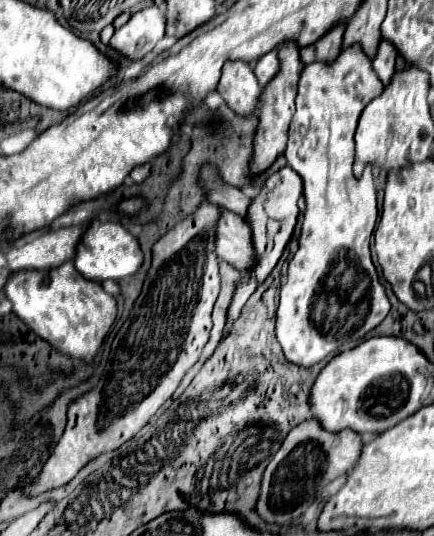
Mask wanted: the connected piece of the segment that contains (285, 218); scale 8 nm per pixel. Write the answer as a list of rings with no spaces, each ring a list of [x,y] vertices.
[[[282,167],[280,171],[276,171],[274,175],[268,177],[262,193],[258,193],[248,209],[248,217],[246,221],[250,223],[252,229],[252,241],[254,241],[254,255],[256,255],[256,265],[254,269],[248,273],[250,279],[244,283],[238,283],[232,305],[228,309],[228,325],[226,331],[230,331],[232,323],[238,319],[240,309],[244,307],[244,303],[248,301],[248,297],[254,293],[254,289],[270,275],[270,271],[274,269],[274,265],[278,263],[284,247],[288,245],[292,231],[296,227],[296,219],[300,215],[300,207],[298,207],[298,199],[302,195],[302,181],[298,177],[298,173],[294,173],[290,167]]]

